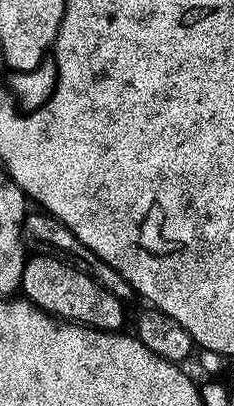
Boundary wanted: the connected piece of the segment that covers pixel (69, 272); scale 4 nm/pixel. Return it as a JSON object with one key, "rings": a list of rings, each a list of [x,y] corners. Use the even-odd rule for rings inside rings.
{"rings":[[[31,256],[22,272],[20,293],[25,300],[32,302],[45,313],[61,320],[88,325],[92,329],[118,331],[123,328],[125,319],[124,302],[116,299],[100,283],[96,283],[86,273],[81,273],[55,257]]]}

